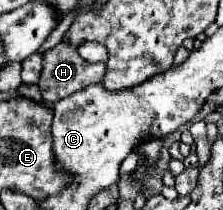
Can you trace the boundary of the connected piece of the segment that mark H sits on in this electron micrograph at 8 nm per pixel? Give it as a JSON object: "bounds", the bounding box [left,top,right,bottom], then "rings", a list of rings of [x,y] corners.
{"bounds":[39,39,105,105],"rings":[[[63,39],[59,45],[45,51],[43,71],[39,79],[41,97],[53,105],[75,91],[81,91],[93,83],[101,83],[103,75],[105,63],[83,61],[77,53],[77,47],[71,47],[69,41]]]}

